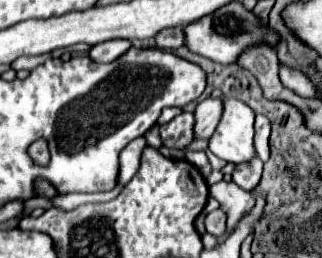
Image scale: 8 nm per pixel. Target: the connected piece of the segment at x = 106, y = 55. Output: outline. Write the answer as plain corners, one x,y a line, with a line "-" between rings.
113,39
113,41
105,41
105,43
99,43
99,45
93,45
91,51
89,51
89,57
97,63
111,63
115,61
121,53
125,53
127,49
131,47
129,41
125,39

